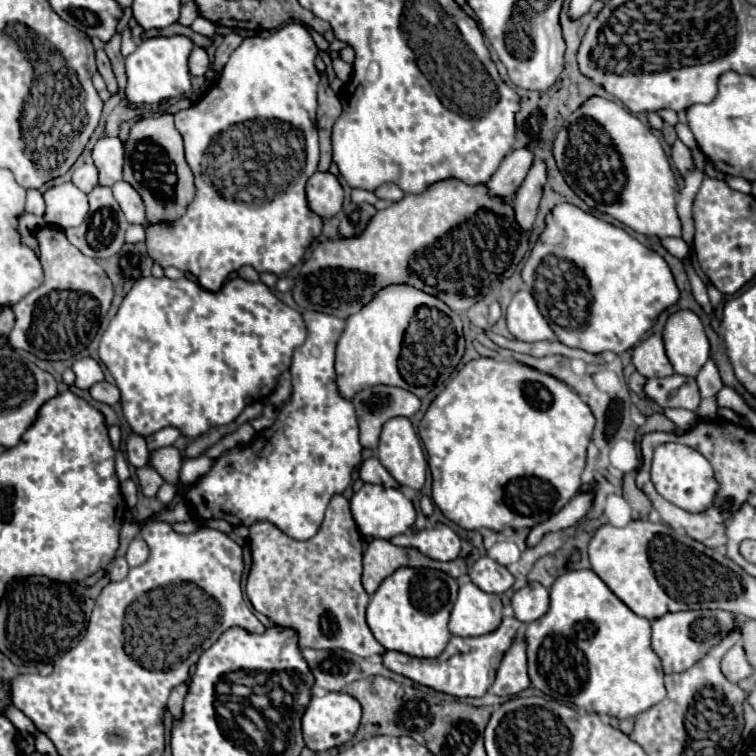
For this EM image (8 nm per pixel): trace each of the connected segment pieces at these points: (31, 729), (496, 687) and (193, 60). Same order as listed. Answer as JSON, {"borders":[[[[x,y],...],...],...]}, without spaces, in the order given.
{"borders":[[[[9,705],[3,713],[13,721],[13,725],[15,725],[19,731],[25,731],[25,733],[29,733],[29,735],[33,735],[33,737],[39,733],[39,729],[35,727],[35,723],[33,723],[25,713],[21,713],[17,707]]],[[[517,639],[513,647],[507,651],[507,655],[501,661],[501,667],[497,671],[497,679],[491,685],[491,693],[499,697],[511,697],[527,689],[529,677],[527,677],[527,655],[525,655],[525,641]]],[[[195,47],[191,51],[191,57],[189,57],[189,71],[191,71],[191,75],[205,75],[209,69],[211,69],[209,55],[205,53],[203,47]]]]}

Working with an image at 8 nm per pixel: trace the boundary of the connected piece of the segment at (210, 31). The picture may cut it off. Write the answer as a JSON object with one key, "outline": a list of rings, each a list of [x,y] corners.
{"outline":[[[197,17],[193,23],[191,23],[191,29],[193,31],[197,31],[197,33],[201,33],[201,35],[207,35],[207,37],[213,37],[215,35],[215,23],[213,21],[209,21],[209,19],[205,19],[205,17]]]}

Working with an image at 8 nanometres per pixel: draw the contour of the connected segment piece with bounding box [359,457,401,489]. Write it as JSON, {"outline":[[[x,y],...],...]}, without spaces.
{"outline":[[[375,457],[363,461],[359,473],[361,473],[361,479],[363,479],[365,483],[379,483],[379,485],[383,485],[383,487],[395,487],[395,489],[401,487],[401,485],[389,475],[389,471],[379,463],[379,459],[375,459]]]}

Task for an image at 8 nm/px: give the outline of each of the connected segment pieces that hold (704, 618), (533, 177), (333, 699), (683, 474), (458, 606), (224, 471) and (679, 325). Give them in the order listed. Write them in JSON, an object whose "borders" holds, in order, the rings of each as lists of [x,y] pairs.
{"borders":[[[[705,609],[705,611],[679,611],[679,613],[667,613],[651,623],[653,637],[651,647],[657,653],[657,657],[663,663],[665,673],[681,673],[693,667],[697,661],[701,661],[711,647],[721,643],[729,631],[739,631],[743,625],[743,617],[733,615],[729,611],[721,609]]],[[[535,159],[525,181],[523,181],[523,185],[519,187],[519,191],[515,195],[515,219],[527,231],[535,221],[539,201],[541,201],[541,191],[545,187],[545,179],[547,179],[545,161]]],[[[325,693],[323,697],[313,697],[305,707],[305,715],[301,717],[301,731],[305,745],[313,751],[325,751],[331,747],[339,747],[353,739],[361,721],[361,705],[347,693]]],[[[665,443],[659,445],[655,449],[655,457],[653,457],[653,469],[651,469],[651,481],[655,485],[655,489],[673,505],[685,509],[685,511],[693,511],[693,513],[701,513],[707,507],[713,507],[715,503],[715,495],[717,495],[717,481],[713,475],[713,467],[709,465],[709,461],[697,453],[695,449],[681,445],[681,443]]],[[[471,581],[459,587],[459,597],[453,605],[449,631],[457,637],[479,637],[495,631],[501,625],[501,599],[481,591]]],[[[305,311],[303,319],[307,325],[307,339],[293,353],[291,399],[277,405],[277,419],[269,429],[257,433],[251,443],[239,443],[231,451],[225,451],[221,457],[215,459],[213,467],[189,487],[187,503],[195,519],[197,517],[201,521],[225,519],[233,527],[237,525],[251,527],[253,523],[269,521],[291,539],[305,541],[319,531],[329,499],[335,493],[343,493],[349,487],[353,469],[361,465],[363,447],[359,443],[359,425],[357,425],[355,409],[351,401],[339,395],[334,367],[335,345],[345,327],[345,321],[337,319],[335,315],[321,315],[319,311]]],[[[693,311],[673,313],[665,323],[663,339],[675,373],[697,377],[711,355],[711,345],[701,319]]]]}

